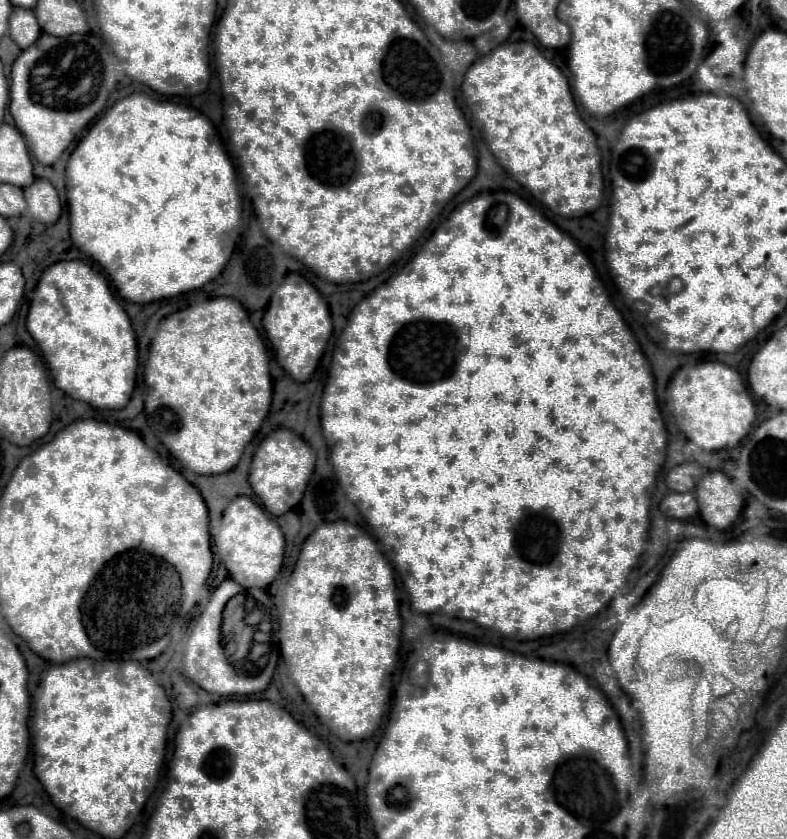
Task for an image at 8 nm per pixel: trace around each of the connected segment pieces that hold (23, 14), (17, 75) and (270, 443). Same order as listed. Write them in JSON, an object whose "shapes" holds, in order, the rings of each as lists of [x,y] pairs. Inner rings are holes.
{"shapes":[[[[15,7],[9,17],[9,35],[21,49],[33,45],[41,35],[35,13],[31,9]]],[[[25,49],[13,63],[11,69],[11,105],[9,113],[15,119],[15,127],[21,131],[21,135],[27,141],[30,154],[33,160],[43,163],[43,165],[53,165],[61,153],[69,147],[69,143],[77,137],[77,133],[105,107],[107,103],[107,91],[101,95],[101,105],[85,105],[85,113],[71,113],[69,109],[55,109],[39,101],[37,95],[33,95],[33,85],[31,85],[31,69],[37,63],[37,51]],[[67,117],[67,121],[65,121]]],[[[275,429],[261,441],[261,445],[255,451],[249,469],[249,485],[261,499],[263,507],[277,517],[287,513],[301,501],[307,481],[313,473],[313,467],[315,467],[315,451],[291,429]]]]}

